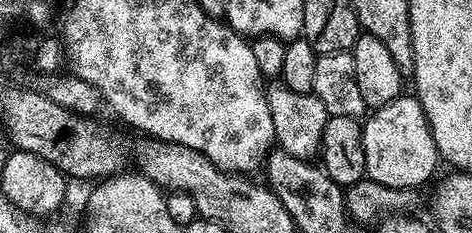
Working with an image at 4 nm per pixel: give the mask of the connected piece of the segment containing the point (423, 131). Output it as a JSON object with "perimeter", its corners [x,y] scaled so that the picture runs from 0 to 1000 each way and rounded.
{"perimeter":[[[845,412],[839,429],[799,459],[773,511],[767,549],[771,704],[775,760],[797,773],[797,790],[814,790],[822,807],[877,815],[917,755],[919,725],[932,712],[932,682],[898,464],[888,446],[883,416],[860,416]]]}

